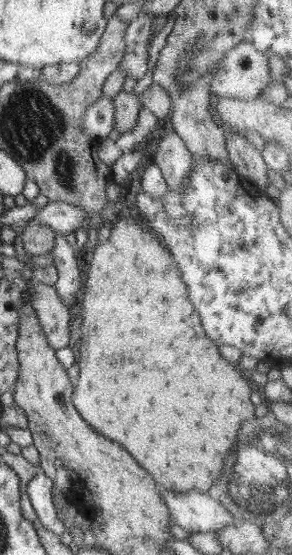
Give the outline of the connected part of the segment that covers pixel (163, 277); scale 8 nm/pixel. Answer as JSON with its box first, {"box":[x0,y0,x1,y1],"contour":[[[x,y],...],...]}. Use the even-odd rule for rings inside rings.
{"box":[72,220,264,493],"contour":[[[121,220],[115,223],[115,228],[111,230],[110,237],[106,241],[99,242],[93,252],[93,259],[90,261],[89,273],[87,279],[84,280],[83,290],[83,326],[81,326],[81,352],[79,352],[79,379],[77,386],[73,389],[72,402],[79,414],[83,417],[86,424],[89,424],[96,432],[102,436],[109,438],[111,441],[119,442],[145,470],[149,470],[149,474],[153,474],[153,478],[159,482],[159,486],[169,491],[177,491],[184,493],[185,491],[201,491],[204,493],[212,492],[213,483],[220,479],[219,472],[223,466],[223,460],[227,456],[227,452],[233,446],[233,438],[237,436],[237,444],[240,443],[240,437],[252,437],[245,435],[253,431],[260,432],[264,427],[260,421],[255,418],[255,407],[251,404],[251,389],[249,381],[243,378],[243,373],[237,372],[235,366],[231,366],[218,351],[218,346],[205,333],[196,310],[191,306],[188,298],[188,288],[183,286],[183,279],[179,276],[179,268],[175,264],[175,260],[171,260],[172,254],[163,246],[157,234],[139,224],[137,220]],[[189,438],[227,438],[227,440],[189,440]]]}

